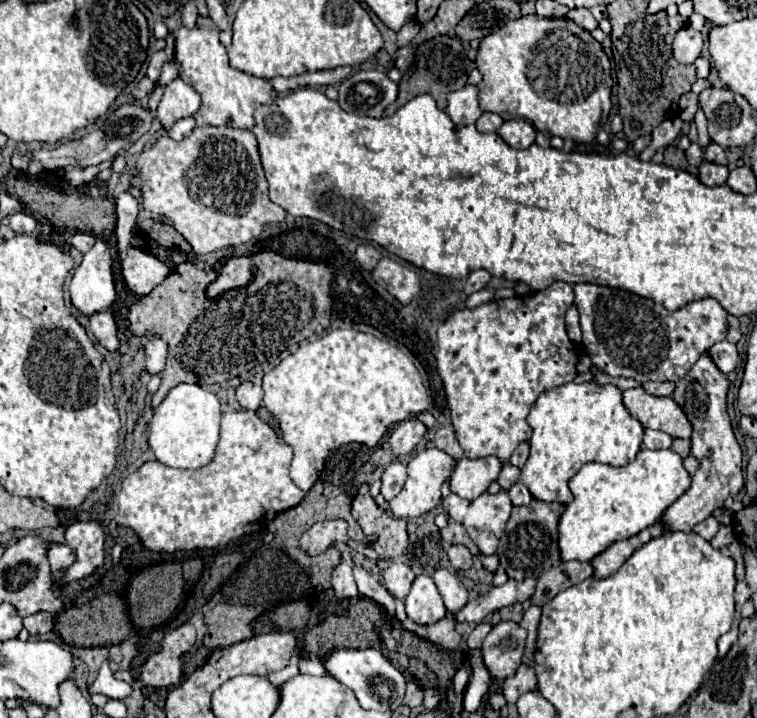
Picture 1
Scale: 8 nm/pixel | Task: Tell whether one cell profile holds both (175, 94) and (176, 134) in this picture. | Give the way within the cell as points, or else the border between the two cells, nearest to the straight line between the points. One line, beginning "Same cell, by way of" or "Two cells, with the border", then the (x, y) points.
Two cells, with the border (164, 131), (166, 129), (171, 128), (171, 126), (173, 126), (175, 122), (178, 122), (183, 118), (197, 116)

